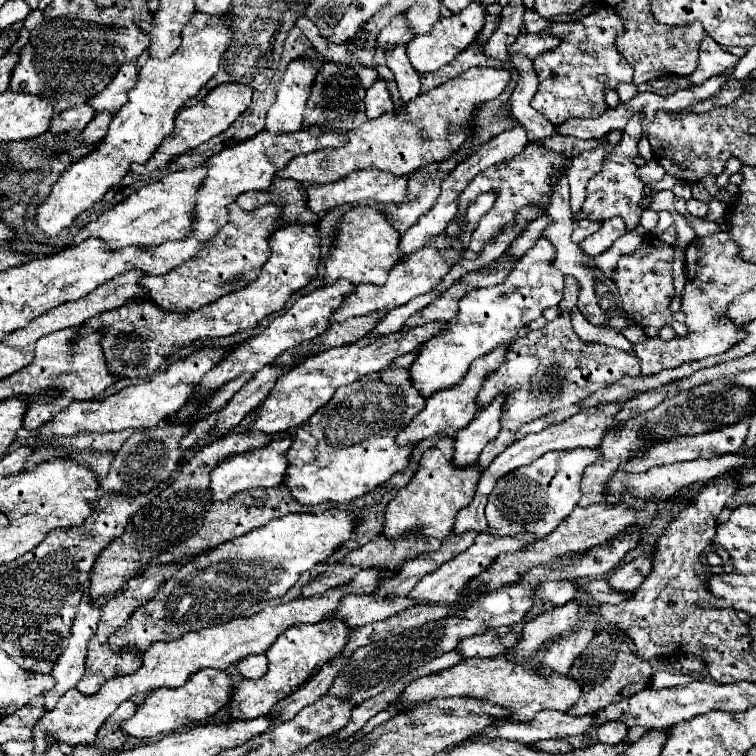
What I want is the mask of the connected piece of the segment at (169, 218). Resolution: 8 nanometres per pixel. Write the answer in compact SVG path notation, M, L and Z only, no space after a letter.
M193 168L193 170L179 170L167 174L163 180L147 184L139 192L131 194L111 210L103 212L97 220L89 222L73 240L73 244L79 244L87 236L97 236L109 244L109 248L117 250L123 246L155 246L165 240L177 240L183 238L191 228L191 216L195 206L195 192L201 186L201 180L205 176L205 170Z

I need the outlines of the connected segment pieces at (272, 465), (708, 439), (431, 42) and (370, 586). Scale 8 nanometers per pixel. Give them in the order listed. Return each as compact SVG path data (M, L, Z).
M285 438L285 440L275 440L271 444L267 444L265 448L259 450L249 450L243 454L235 454L231 458L227 458L225 462L221 462L219 466L213 468L211 472L211 494L213 500L217 502L227 502L231 496L235 496L235 492L241 490L251 490L251 488L273 488L279 486L283 480L283 474L287 470L287 450L291 446L293 438Z
M743 416L737 422L719 428L717 432L705 432L705 434L699 434L699 436L677 436L675 440L669 440L669 442L663 442L663 444L655 444L643 456L631 458L623 466L623 470L627 470L627 472L643 472L643 470L649 470L649 468L661 466L661 464L685 462L685 460L695 460L695 458L711 458L711 456L725 454L725 452L739 452L739 448L743 448L743 442L747 438L751 420L753 420L753 416Z
M471 2L467 8L463 8L459 14L453 14L449 18L441 18L439 24L433 26L433 30L429 34L423 36L415 36L409 44L407 44L407 56L411 60L411 66L419 72L435 72L441 66L449 64L459 52L463 52L479 34L479 30L485 24L485 8L479 2Z
M377 568L377 570L361 570L349 584L347 588L353 592L353 594L371 594L375 592L377 584L381 582L381 574L377 576L377 572L383 570L383 568Z

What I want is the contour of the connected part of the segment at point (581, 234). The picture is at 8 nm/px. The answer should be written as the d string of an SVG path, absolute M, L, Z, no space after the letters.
M577 220L575 224L573 224L573 242L581 242L581 240L585 240L587 236L591 236L591 234L595 234L597 230L599 230L601 226L597 224L597 222L591 222L591 220Z

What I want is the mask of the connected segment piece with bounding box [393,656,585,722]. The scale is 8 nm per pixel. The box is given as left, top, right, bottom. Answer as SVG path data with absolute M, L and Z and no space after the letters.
M503 656L497 658L467 658L459 662L457 666L451 666L447 670L441 670L437 674L429 674L423 678L413 680L403 694L399 696L393 706L403 706L413 702L415 706L427 704L427 700L437 700L437 698L451 698L451 696L477 696L479 700L487 700L491 704L499 704L501 708L507 708L511 712L511 722L527 722L533 720L537 712L541 710L559 710L565 712L571 708L579 696L585 692L583 686L579 686L573 678L569 676L549 676L541 678L539 672L533 666L519 664L505 660Z

